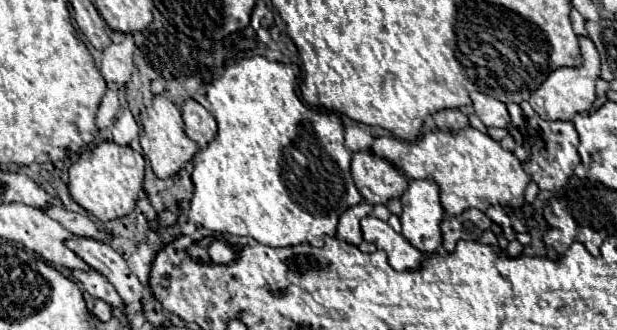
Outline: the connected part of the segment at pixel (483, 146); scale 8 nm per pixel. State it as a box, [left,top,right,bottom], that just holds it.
[372,126,530,216]

